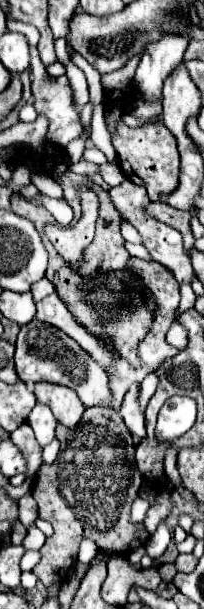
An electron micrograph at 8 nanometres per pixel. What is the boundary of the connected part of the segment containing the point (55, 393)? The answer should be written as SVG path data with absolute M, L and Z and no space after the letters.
M37 382L35 384L35 396L37 402L47 404L55 418L69 428L75 428L77 422L83 416L85 406L77 398L77 394L71 388L65 388L61 384L49 384L49 382Z

